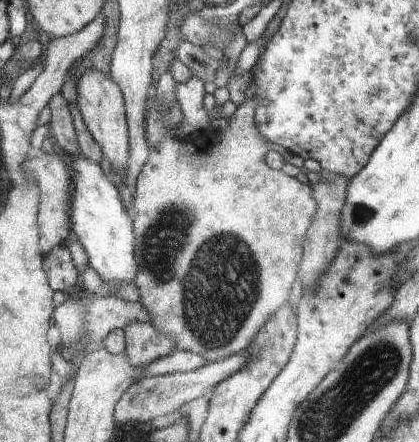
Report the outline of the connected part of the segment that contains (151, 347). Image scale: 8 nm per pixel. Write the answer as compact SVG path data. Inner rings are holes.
M132 321L124 329L127 359L131 365L147 366L172 353L175 342L159 333L149 322Z

